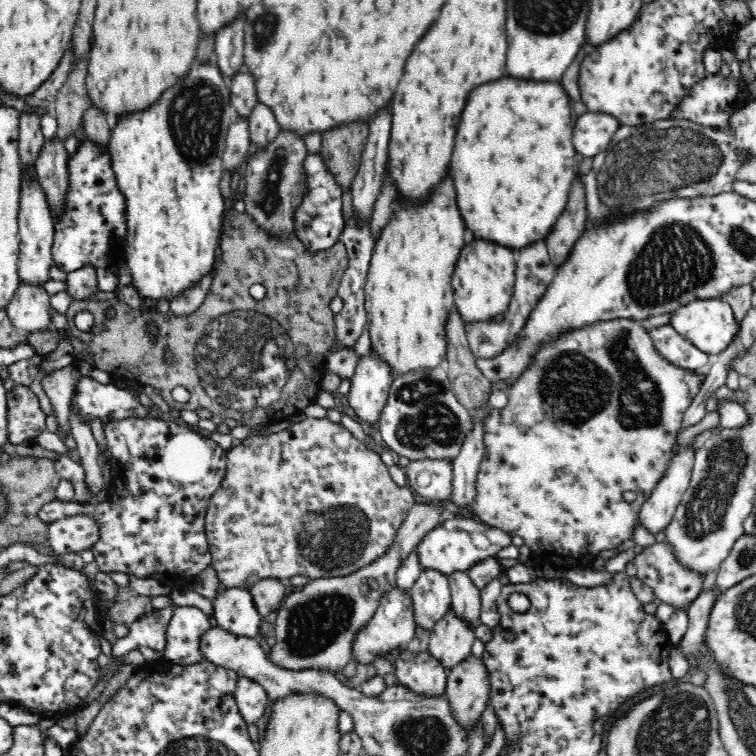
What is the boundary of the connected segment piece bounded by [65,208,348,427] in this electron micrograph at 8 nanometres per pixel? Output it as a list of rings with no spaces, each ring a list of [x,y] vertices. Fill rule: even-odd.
[[[234,208],[225,210],[221,234],[210,291],[202,306],[192,314],[175,316],[171,311],[160,314],[156,309],[151,312],[132,310],[116,297],[110,300],[72,301],[65,314],[68,329],[90,350],[95,368],[107,372],[114,383],[120,381],[158,389],[170,408],[176,410],[206,408],[222,419],[234,418],[250,427],[259,424],[268,427],[302,413],[306,406],[316,401],[322,390],[321,381],[327,372],[325,354],[336,347],[335,315],[329,305],[336,298],[342,276],[348,269],[348,250],[339,241],[318,254],[309,252],[295,234],[275,238],[258,226],[250,214]],[[254,284],[261,284],[266,289],[262,300],[254,300],[248,293]],[[107,309],[115,311],[114,318],[105,318]],[[81,311],[94,315],[94,325],[88,331],[80,331],[75,326],[74,318]],[[148,324],[157,325],[157,341],[150,341],[146,332]],[[166,352],[174,356],[171,363],[166,361]],[[177,386],[184,387],[190,393],[187,402],[180,403],[172,397],[172,390]]]

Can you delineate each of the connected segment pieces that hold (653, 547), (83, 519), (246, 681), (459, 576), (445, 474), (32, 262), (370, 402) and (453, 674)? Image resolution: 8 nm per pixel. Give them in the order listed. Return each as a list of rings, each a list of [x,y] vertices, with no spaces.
[[[666,541],[645,546],[640,554],[636,554],[634,564],[637,569],[636,577],[654,591],[656,598],[670,604],[676,611],[683,610],[686,604],[696,600],[700,590],[702,590],[705,576],[684,567],[676,559],[676,553],[674,553],[672,545]]]
[[[90,513],[65,517],[48,526],[48,546],[54,554],[83,552],[99,539],[100,525]]]
[[[239,676],[235,690],[235,701],[247,724],[257,723],[266,710],[269,696],[266,689],[254,679]]]
[[[455,570],[447,576],[451,588],[451,608],[464,619],[472,631],[480,625],[481,591],[468,576],[467,571]]]
[[[448,459],[411,460],[405,469],[412,490],[428,504],[444,502],[451,495],[453,463]]]
[[[21,172],[21,187],[18,209],[19,226],[19,258],[17,262],[18,273],[21,282],[31,286],[43,287],[50,280],[50,268],[54,266],[52,257],[52,246],[54,240],[54,223],[50,205],[46,201],[44,189],[38,182],[37,172]]]
[[[376,353],[360,357],[347,394],[347,411],[369,424],[378,422],[388,398],[388,390],[395,380],[392,367]]]
[[[470,655],[448,671],[445,693],[463,730],[472,730],[489,701],[490,677],[482,658]]]

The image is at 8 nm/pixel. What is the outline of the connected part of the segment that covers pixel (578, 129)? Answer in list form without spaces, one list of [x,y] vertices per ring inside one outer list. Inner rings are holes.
[[[586,111],[574,126],[576,152],[584,157],[604,152],[620,125],[620,121],[610,114]]]

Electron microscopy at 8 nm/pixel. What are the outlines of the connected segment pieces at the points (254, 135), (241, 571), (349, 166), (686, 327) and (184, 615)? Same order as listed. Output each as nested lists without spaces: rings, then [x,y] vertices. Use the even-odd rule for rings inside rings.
[[[258,101],[248,116],[248,130],[254,148],[265,149],[265,146],[279,133],[280,125],[276,121],[272,109]]]
[[[306,417],[305,420],[292,423],[288,428],[270,435],[249,435],[239,446],[230,448],[226,457],[226,476],[218,490],[212,494],[205,517],[205,531],[212,555],[211,566],[216,570],[221,584],[226,589],[234,587],[249,589],[253,582],[263,578],[274,578],[286,583],[292,576],[308,576],[311,580],[330,578],[330,576],[348,576],[386,554],[386,550],[392,546],[396,538],[396,532],[407,518],[408,511],[416,503],[410,488],[398,486],[394,482],[389,467],[380,459],[380,453],[376,453],[355,438],[342,423],[334,423],[326,417]]]
[[[352,122],[326,130],[322,134],[321,155],[328,171],[336,177],[342,192],[350,188],[356,176],[364,144],[368,138],[366,122]]]
[[[719,298],[690,302],[672,314],[669,324],[698,350],[708,355],[724,352],[730,346],[730,342],[736,338],[736,334],[740,331],[738,328],[741,328],[729,303]]]
[[[195,606],[176,607],[165,632],[163,656],[180,666],[206,661],[200,649],[200,636],[212,627],[208,619],[206,613]]]

